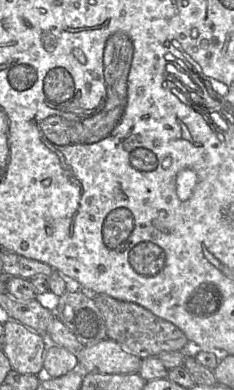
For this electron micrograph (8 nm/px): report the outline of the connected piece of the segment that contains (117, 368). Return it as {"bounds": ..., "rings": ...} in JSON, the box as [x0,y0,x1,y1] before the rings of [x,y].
{"bounds":[76,338,142,374],"rings":[[[106,338],[76,354],[79,368],[84,373],[134,374],[139,373],[142,359]]]}

